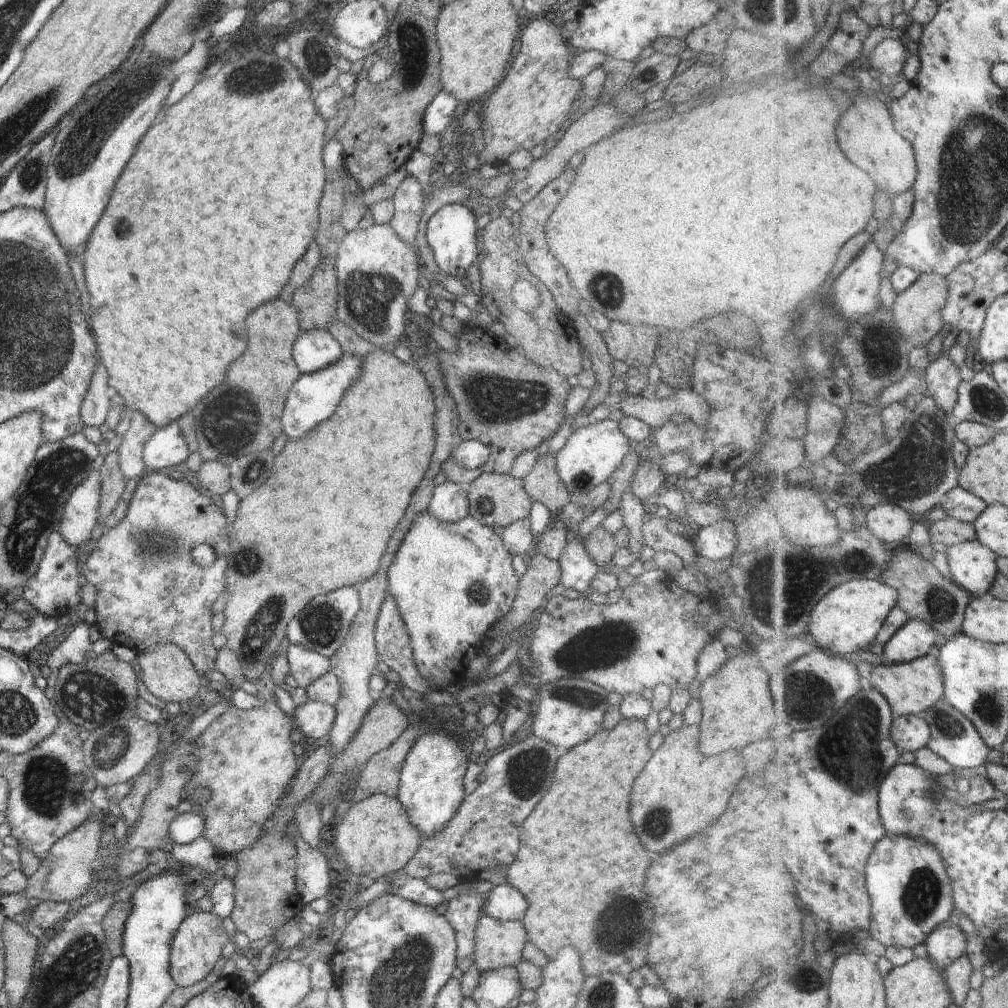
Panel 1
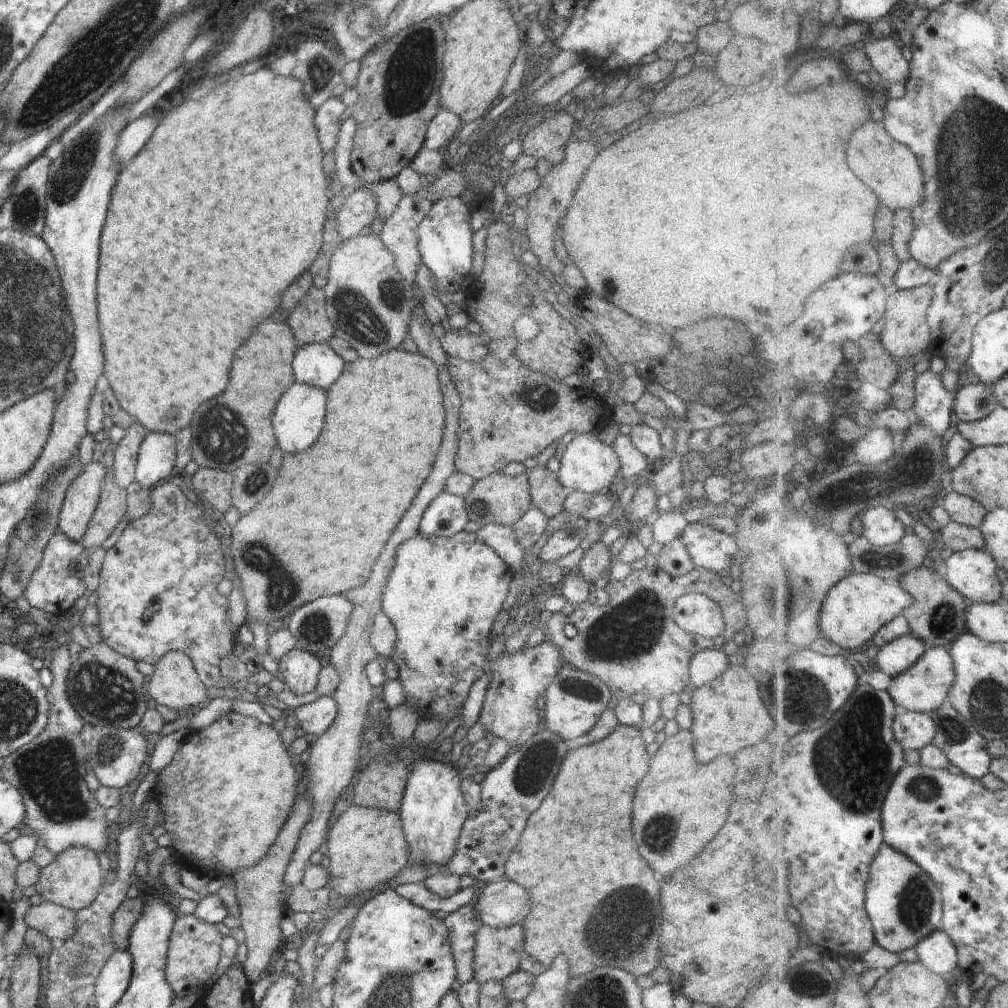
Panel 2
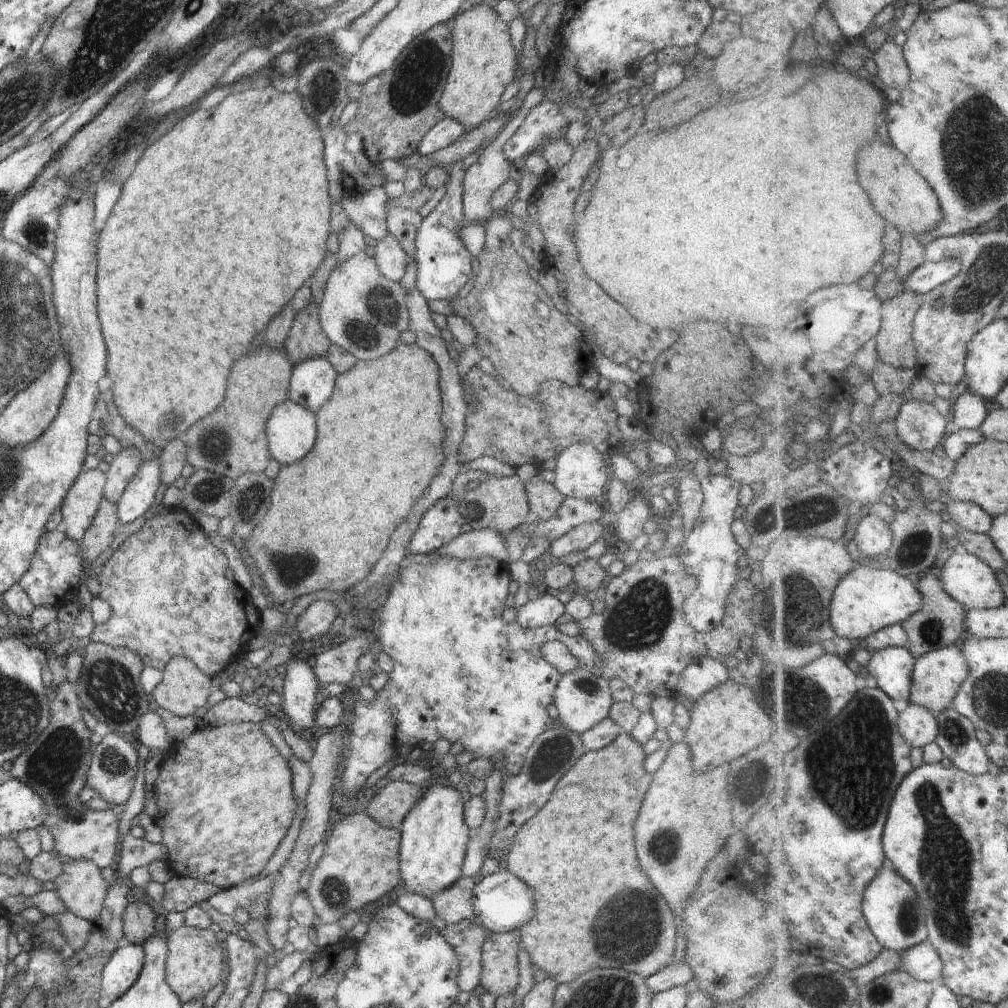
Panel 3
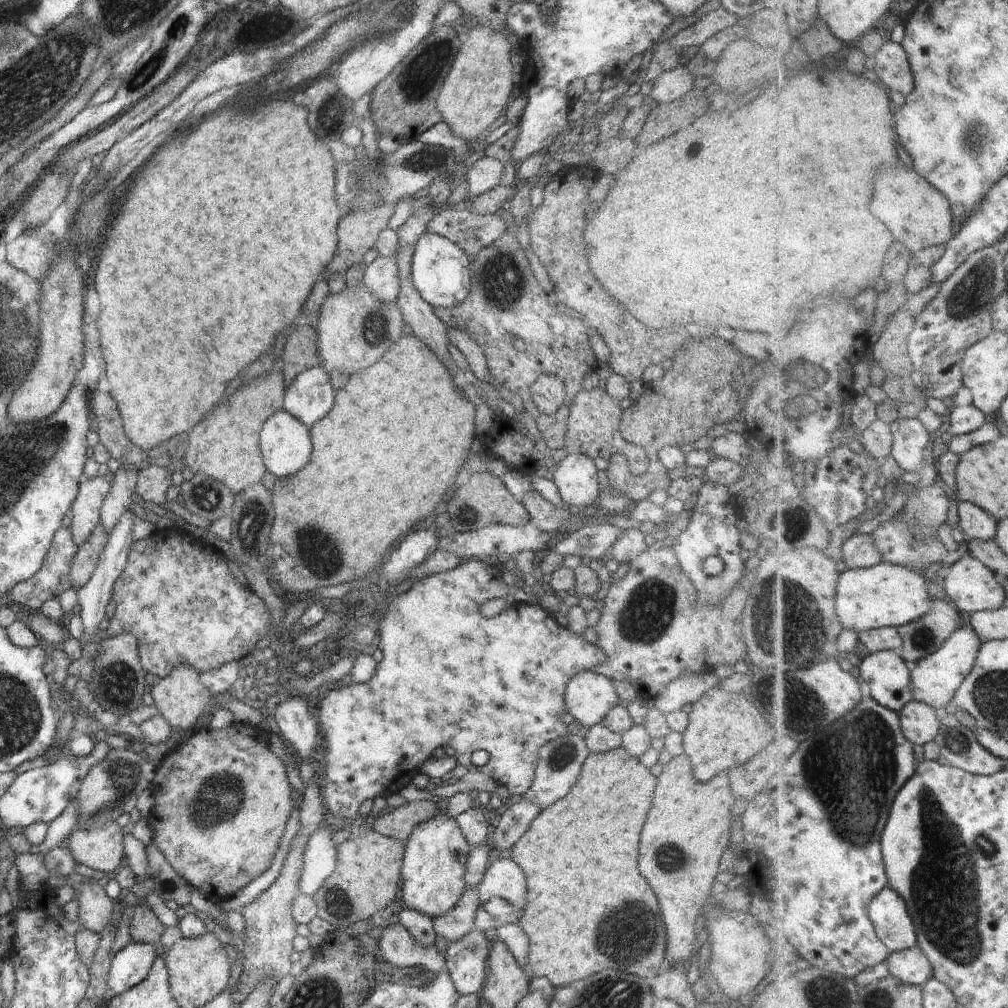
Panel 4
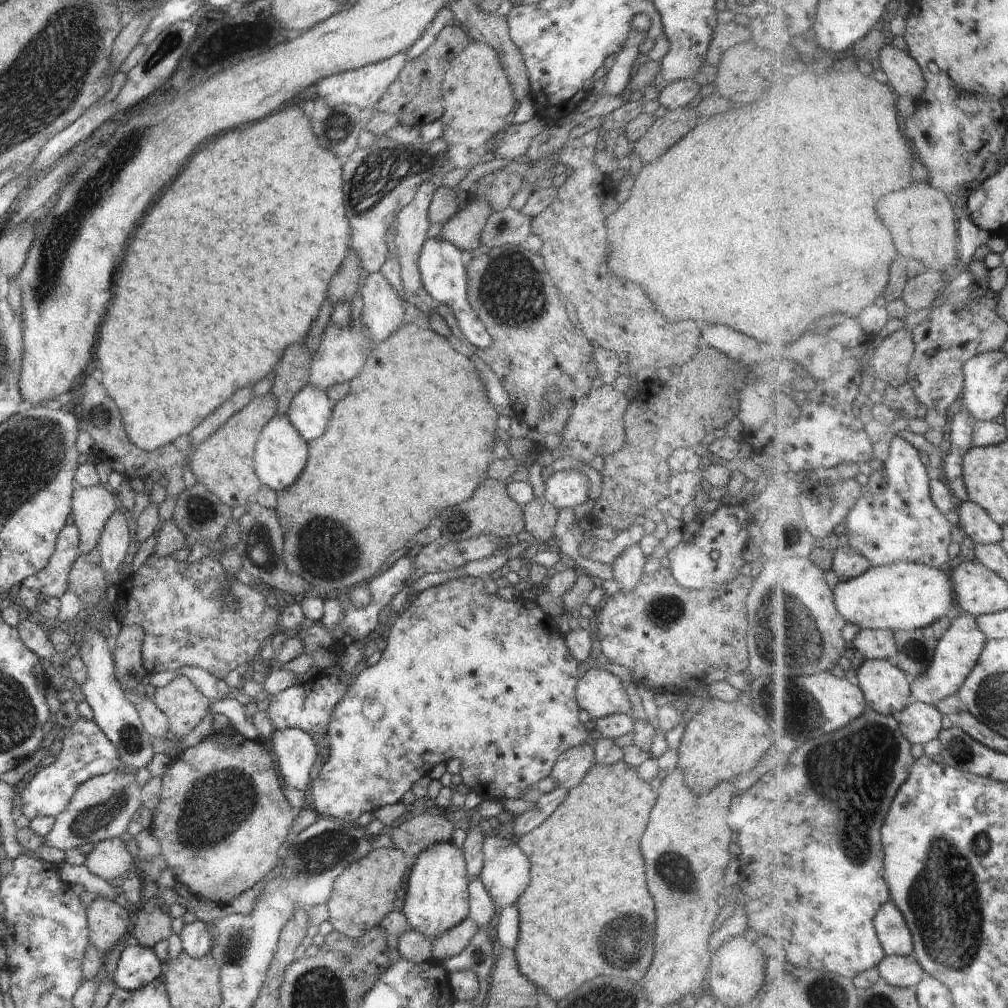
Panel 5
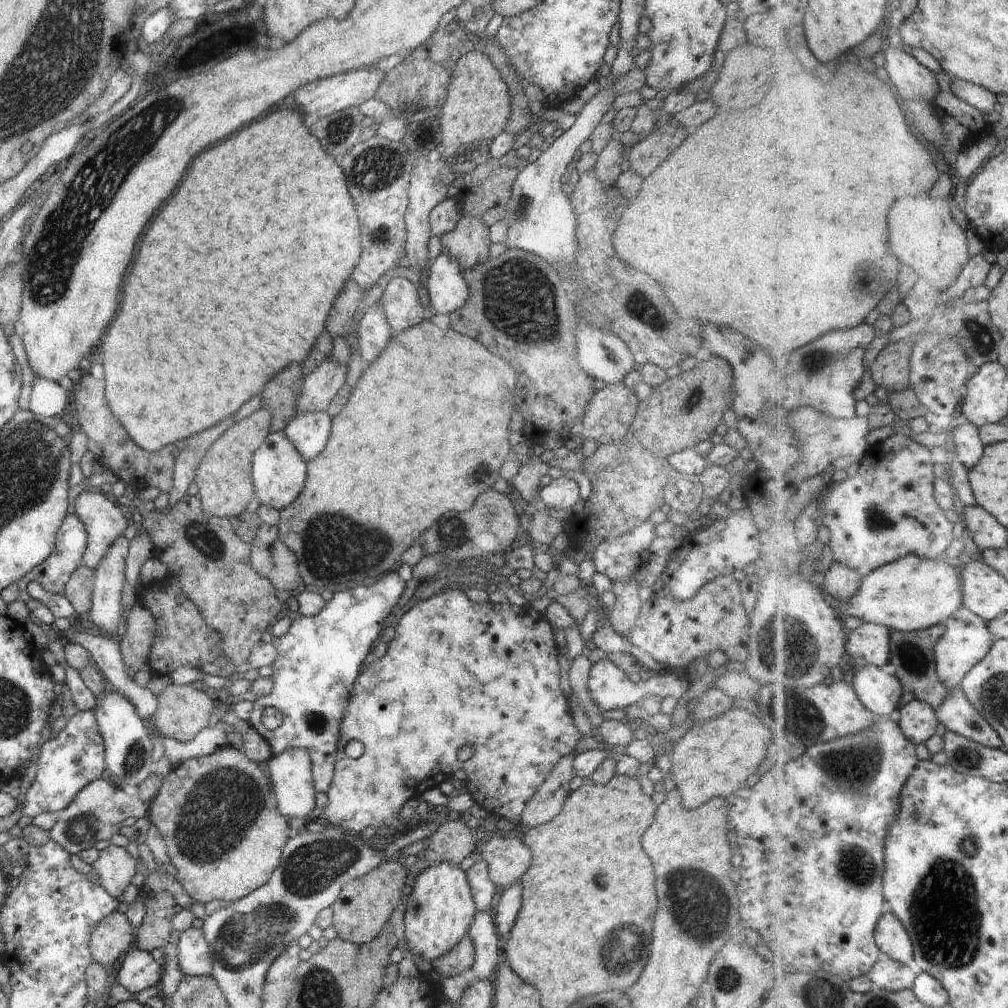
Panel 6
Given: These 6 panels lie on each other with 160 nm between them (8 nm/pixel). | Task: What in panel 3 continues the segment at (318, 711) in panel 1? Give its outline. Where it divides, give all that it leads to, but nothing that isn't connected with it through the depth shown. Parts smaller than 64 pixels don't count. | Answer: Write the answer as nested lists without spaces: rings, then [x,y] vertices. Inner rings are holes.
[[[409,554],[406,556],[399,567],[400,578],[396,580],[396,584],[392,586],[389,592],[379,603],[377,607],[377,614],[375,617],[375,636],[378,640],[377,651],[383,651],[394,660],[394,672],[390,672],[388,682],[384,685],[382,690],[376,692],[375,698],[368,702],[362,697],[356,695],[351,702],[351,709],[346,705],[346,702],[341,696],[325,699],[318,708],[316,708],[316,716],[314,716],[314,724],[317,726],[327,728],[344,727],[347,723],[348,733],[345,736],[347,740],[345,751],[343,752],[343,768],[340,769],[341,789],[342,794],[347,798],[354,798],[357,794],[361,794],[362,787],[366,787],[367,779],[374,773],[376,773],[390,758],[396,756],[398,748],[402,744],[408,744],[408,746],[419,746],[426,742],[436,742],[439,739],[445,739],[451,744],[456,741],[461,742],[464,750],[470,752],[474,758],[486,758],[491,762],[498,753],[503,754],[503,759],[498,759],[498,765],[506,776],[518,776],[520,770],[524,768],[524,760],[530,746],[534,744],[536,738],[540,737],[540,734],[546,732],[546,730],[553,729],[559,724],[548,716],[547,706],[554,702],[554,692],[560,681],[561,674],[558,670],[548,664],[544,658],[542,658],[541,647],[549,641],[562,642],[571,651],[571,657],[576,664],[584,665],[586,667],[590,665],[600,666],[600,654],[596,652],[594,646],[578,635],[576,637],[566,636],[562,634],[556,628],[556,625],[547,625],[537,628],[523,628],[516,622],[504,622],[503,611],[505,609],[505,602],[507,600],[508,587],[511,582],[508,574],[508,565],[502,563],[494,558],[480,558],[478,560],[454,560],[454,558],[448,558],[448,556],[440,556],[440,554]]]

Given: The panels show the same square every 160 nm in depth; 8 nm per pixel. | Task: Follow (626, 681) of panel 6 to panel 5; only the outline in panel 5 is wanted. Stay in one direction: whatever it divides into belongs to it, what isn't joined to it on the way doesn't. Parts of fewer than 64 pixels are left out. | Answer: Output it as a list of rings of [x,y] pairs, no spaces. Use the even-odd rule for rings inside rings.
[[[584,668],[575,688],[577,705],[594,721],[620,713],[633,716],[634,708],[625,689],[616,675],[600,668]]]

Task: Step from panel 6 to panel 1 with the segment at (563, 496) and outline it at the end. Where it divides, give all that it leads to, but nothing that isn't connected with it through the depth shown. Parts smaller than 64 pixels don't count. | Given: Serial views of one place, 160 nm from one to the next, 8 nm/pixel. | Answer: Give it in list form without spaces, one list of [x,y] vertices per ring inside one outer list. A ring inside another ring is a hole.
[[[607,419],[595,423],[586,422],[567,439],[565,447],[555,455],[557,469],[571,496],[589,493],[595,486],[607,482],[620,466],[622,458],[633,448],[632,443],[622,434],[618,422]]]

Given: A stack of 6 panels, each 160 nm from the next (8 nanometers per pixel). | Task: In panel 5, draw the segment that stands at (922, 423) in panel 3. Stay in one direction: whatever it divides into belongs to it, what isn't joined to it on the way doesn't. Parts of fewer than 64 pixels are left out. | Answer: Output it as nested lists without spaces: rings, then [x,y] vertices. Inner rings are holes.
[[[895,438],[891,441],[890,456],[886,462],[886,476],[888,482],[886,490],[882,494],[870,494],[862,498],[856,508],[852,510],[848,518],[847,534],[850,545],[857,548],[874,567],[888,566],[894,563],[907,562],[930,565],[932,568],[940,569],[944,564],[953,564],[950,558],[950,546],[954,542],[952,538],[952,524],[946,518],[939,506],[936,506],[932,498],[932,487],[928,468],[922,462],[920,450],[906,440],[906,438]]]

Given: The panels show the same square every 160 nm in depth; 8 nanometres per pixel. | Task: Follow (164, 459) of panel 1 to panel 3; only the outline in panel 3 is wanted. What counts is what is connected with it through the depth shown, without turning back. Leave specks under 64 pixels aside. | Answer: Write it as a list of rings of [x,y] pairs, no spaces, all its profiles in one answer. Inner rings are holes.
[[[158,457],[142,461],[138,473],[117,501],[117,514],[122,525],[129,525],[143,516],[163,490],[161,460]]]

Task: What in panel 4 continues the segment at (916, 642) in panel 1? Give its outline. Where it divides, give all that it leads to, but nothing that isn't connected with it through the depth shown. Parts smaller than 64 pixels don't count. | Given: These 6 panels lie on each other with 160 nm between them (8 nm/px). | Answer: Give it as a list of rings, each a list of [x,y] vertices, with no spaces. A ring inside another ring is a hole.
[[[885,650],[863,659],[861,676],[871,687],[871,696],[889,709],[902,712],[915,699],[913,667],[901,652]]]

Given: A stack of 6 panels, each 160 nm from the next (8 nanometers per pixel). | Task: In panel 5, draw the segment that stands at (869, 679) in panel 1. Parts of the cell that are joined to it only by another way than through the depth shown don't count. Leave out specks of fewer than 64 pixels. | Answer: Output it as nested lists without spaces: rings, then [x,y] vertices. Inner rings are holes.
[[[972,613],[953,617],[953,624],[943,640],[939,642],[935,661],[924,673],[910,680],[914,700],[939,705],[952,695],[959,695],[964,683],[971,677],[986,649],[989,636],[980,628],[979,619]]]

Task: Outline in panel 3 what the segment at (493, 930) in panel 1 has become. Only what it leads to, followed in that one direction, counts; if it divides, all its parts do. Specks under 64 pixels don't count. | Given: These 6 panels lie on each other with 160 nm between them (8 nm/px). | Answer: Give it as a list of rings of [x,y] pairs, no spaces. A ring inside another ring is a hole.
[[[488,932],[482,946],[481,992],[497,999],[516,990],[520,981],[517,960],[520,946],[512,932]]]

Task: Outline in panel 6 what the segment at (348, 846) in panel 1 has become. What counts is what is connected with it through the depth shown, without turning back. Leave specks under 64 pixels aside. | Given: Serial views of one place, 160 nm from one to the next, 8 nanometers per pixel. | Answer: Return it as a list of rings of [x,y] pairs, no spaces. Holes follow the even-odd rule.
[[[400,856],[384,859],[374,870],[360,878],[352,879],[341,889],[338,898],[331,904],[333,908],[333,927],[337,936],[345,941],[363,945],[372,942],[388,920],[394,909],[405,897],[402,894],[408,861]]]

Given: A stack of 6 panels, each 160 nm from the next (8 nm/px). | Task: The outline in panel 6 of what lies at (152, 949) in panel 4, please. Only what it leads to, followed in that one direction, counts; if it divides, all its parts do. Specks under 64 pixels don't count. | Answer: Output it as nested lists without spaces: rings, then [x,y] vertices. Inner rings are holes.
[[[140,949],[127,952],[112,972],[117,982],[132,994],[138,994],[150,986],[159,987],[163,977],[163,967],[148,951]]]

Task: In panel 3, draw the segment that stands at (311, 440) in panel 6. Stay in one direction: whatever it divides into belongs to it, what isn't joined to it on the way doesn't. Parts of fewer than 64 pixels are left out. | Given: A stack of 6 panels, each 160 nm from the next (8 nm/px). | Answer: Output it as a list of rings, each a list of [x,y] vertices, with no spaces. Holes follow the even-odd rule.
[[[326,357],[304,360],[292,367],[287,399],[316,414],[332,398],[337,376]]]

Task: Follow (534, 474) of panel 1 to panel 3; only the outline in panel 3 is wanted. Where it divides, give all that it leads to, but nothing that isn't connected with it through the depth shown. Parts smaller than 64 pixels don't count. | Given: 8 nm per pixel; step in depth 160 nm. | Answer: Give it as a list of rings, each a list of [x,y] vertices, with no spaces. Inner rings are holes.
[[[542,474],[523,485],[530,511],[540,521],[551,520],[566,500],[553,484],[544,482]]]

